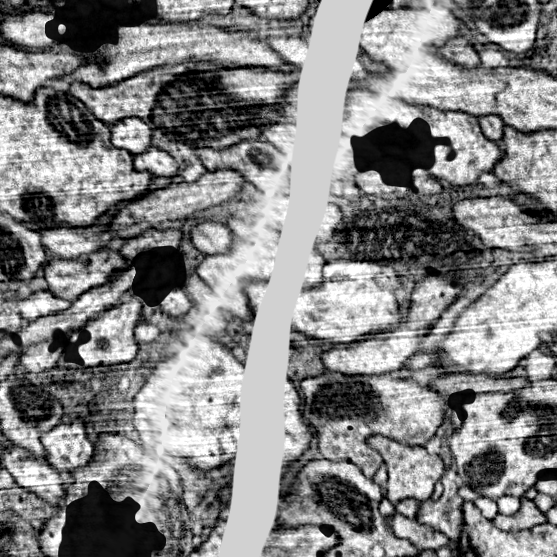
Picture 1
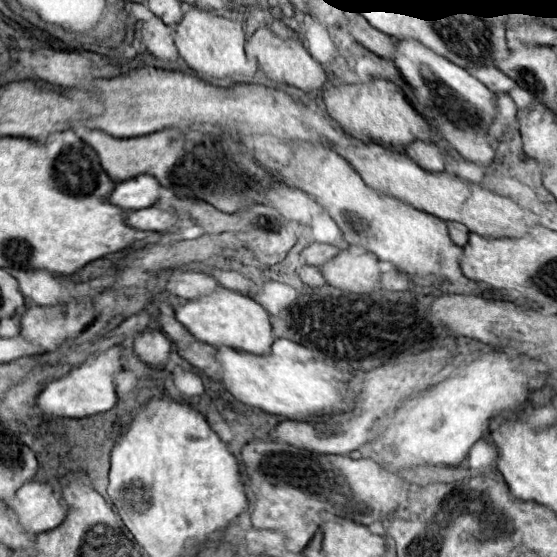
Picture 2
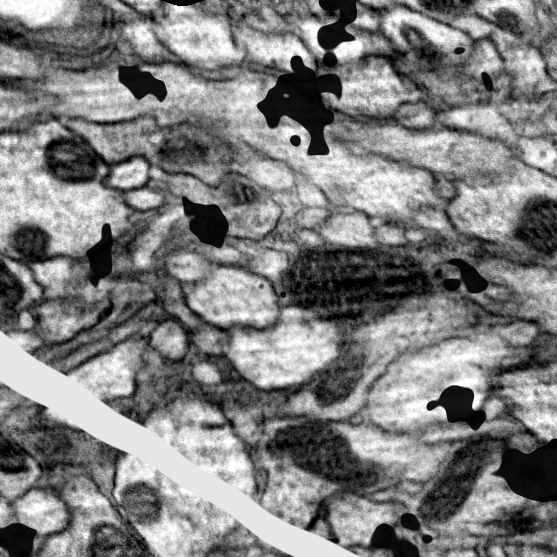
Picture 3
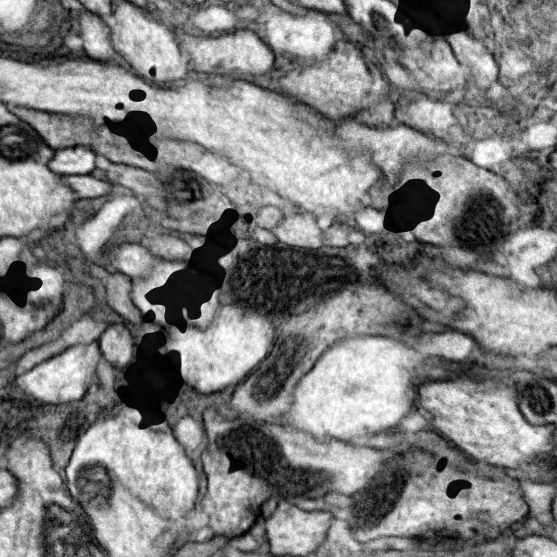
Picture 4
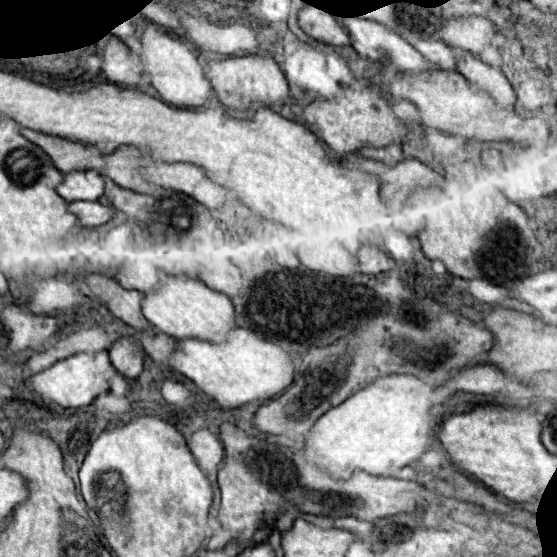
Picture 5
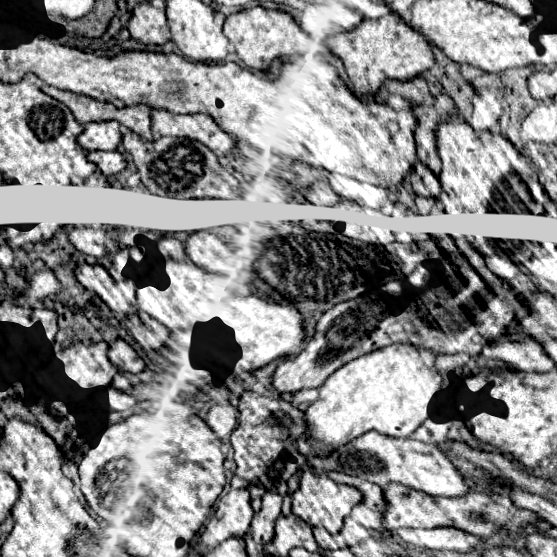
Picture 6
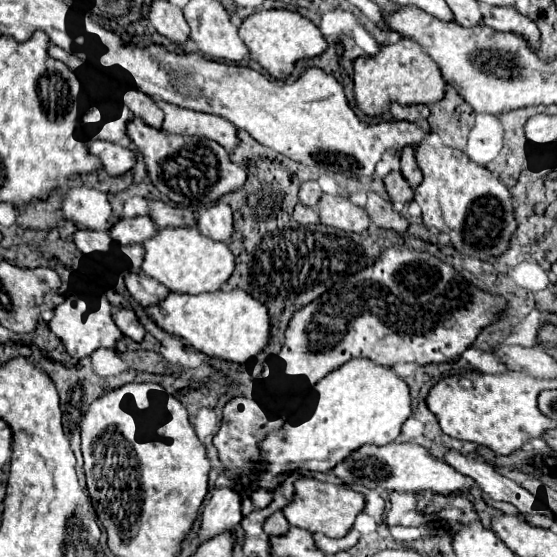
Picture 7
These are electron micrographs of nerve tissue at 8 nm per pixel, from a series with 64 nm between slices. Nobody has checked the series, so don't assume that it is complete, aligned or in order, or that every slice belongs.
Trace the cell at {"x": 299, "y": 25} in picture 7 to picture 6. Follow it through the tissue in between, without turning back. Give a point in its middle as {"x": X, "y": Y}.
{"x": 259, "y": 35}

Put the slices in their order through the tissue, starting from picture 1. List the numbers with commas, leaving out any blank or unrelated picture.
1, 2, 3, 4, 5, 6, 7

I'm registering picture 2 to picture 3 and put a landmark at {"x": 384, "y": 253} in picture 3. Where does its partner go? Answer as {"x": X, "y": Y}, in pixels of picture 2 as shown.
{"x": 390, "y": 299}

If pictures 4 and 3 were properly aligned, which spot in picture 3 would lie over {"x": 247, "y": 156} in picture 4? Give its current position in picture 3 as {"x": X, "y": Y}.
{"x": 291, "y": 158}

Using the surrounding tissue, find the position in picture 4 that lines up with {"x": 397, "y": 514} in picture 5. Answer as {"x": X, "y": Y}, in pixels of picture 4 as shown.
{"x": 377, "y": 486}

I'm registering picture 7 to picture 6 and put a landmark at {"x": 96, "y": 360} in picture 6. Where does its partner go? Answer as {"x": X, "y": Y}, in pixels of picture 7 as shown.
{"x": 99, "y": 317}

